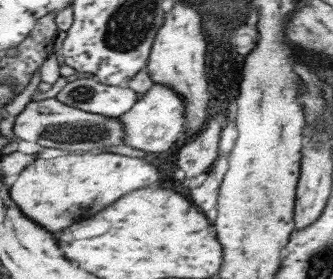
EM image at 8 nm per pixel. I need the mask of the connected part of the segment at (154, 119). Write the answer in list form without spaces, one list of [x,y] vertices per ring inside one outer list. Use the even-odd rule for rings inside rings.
[[[154,83],[150,89],[137,101],[132,108],[117,117],[122,133],[122,141],[132,149],[140,149],[144,153],[162,153],[166,151],[178,137],[182,135],[183,129],[183,104],[166,85]]]

